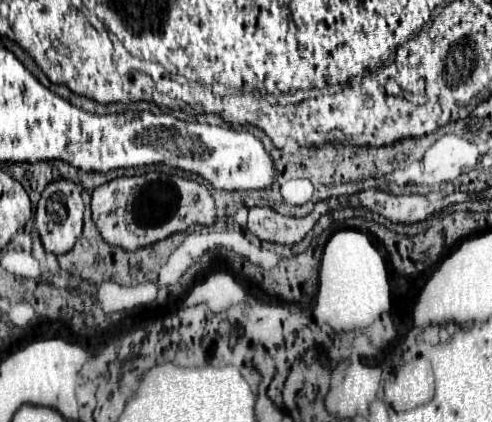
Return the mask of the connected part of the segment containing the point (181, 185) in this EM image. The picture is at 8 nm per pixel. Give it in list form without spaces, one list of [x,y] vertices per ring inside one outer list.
[[[159,171],[119,177],[97,187],[93,191],[91,209],[101,237],[107,243],[123,247],[127,251],[161,241],[171,233],[185,231],[193,223],[213,225],[215,221],[215,203],[207,187],[191,179],[165,175]]]

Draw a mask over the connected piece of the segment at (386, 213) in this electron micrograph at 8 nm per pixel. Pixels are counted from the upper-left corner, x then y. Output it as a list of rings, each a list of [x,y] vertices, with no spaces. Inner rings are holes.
[[[368,189],[354,195],[355,202],[360,206],[383,215],[391,223],[403,223],[403,225],[425,221],[435,211],[441,211],[443,207],[449,207],[453,203],[461,203],[467,199],[469,199],[467,193],[453,193],[453,195],[447,195],[445,199],[429,201],[423,195],[399,195],[397,197],[397,195],[377,189]]]

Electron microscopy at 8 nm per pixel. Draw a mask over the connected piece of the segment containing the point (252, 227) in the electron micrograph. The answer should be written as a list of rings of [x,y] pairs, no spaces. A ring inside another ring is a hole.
[[[253,207],[249,211],[247,229],[263,241],[293,245],[299,243],[313,229],[313,217],[317,217],[317,213],[309,213],[307,217],[297,219],[283,217],[269,207]]]

